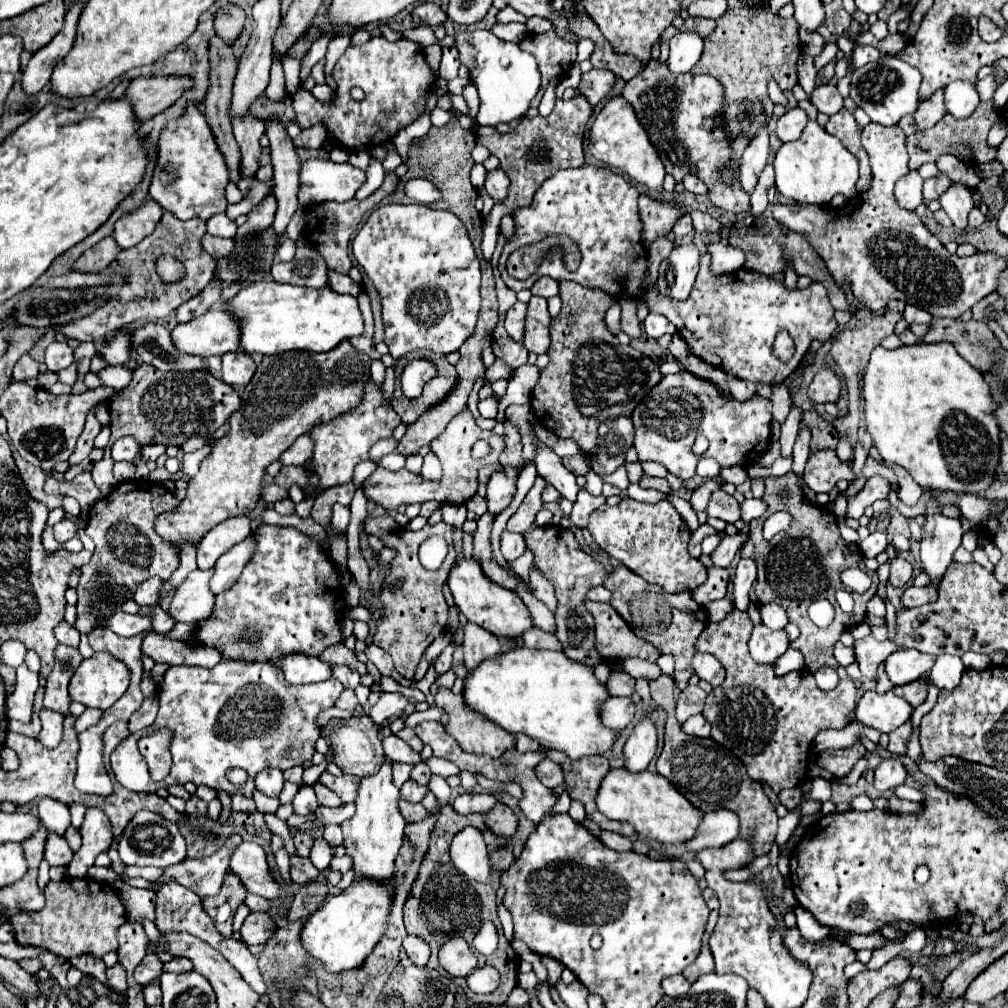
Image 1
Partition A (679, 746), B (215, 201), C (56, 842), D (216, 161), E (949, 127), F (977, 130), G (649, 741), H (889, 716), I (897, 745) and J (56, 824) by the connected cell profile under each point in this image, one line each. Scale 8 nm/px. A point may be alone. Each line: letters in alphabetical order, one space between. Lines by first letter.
A
B D
C
E F
G
H
I
J

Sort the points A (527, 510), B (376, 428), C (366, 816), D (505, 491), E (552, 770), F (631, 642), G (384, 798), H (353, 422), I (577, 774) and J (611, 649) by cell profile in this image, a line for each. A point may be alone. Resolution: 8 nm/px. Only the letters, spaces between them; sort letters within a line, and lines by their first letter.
A
B H
C G
D
E
F J
I

